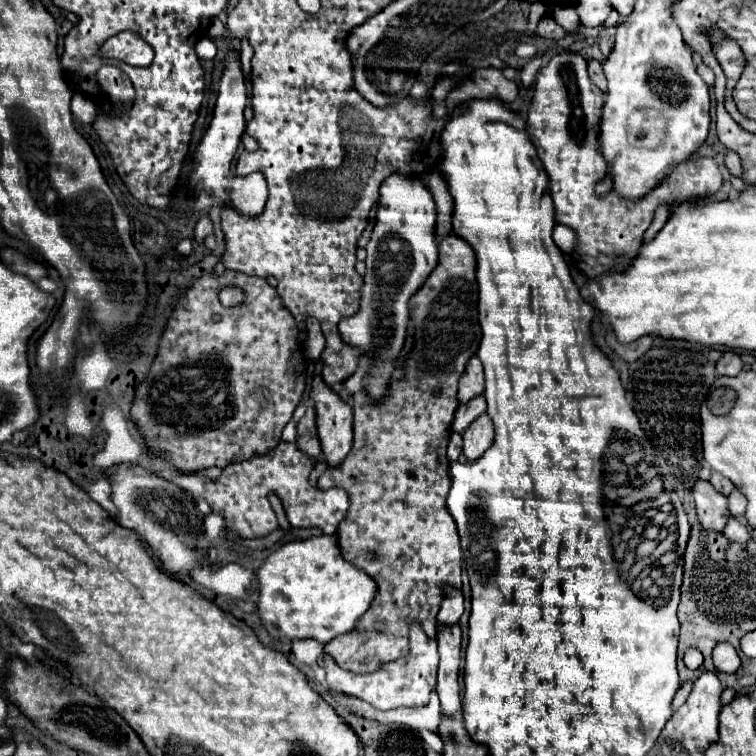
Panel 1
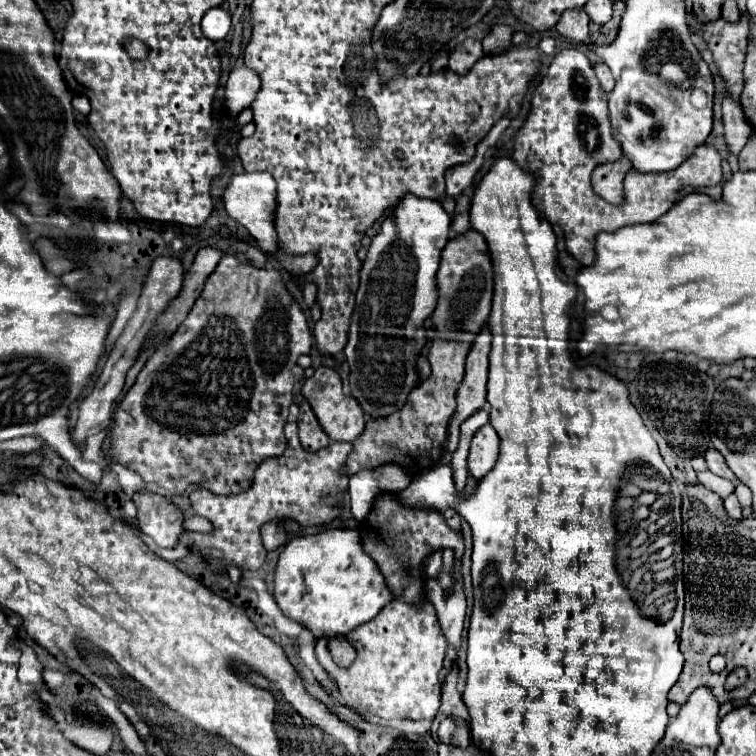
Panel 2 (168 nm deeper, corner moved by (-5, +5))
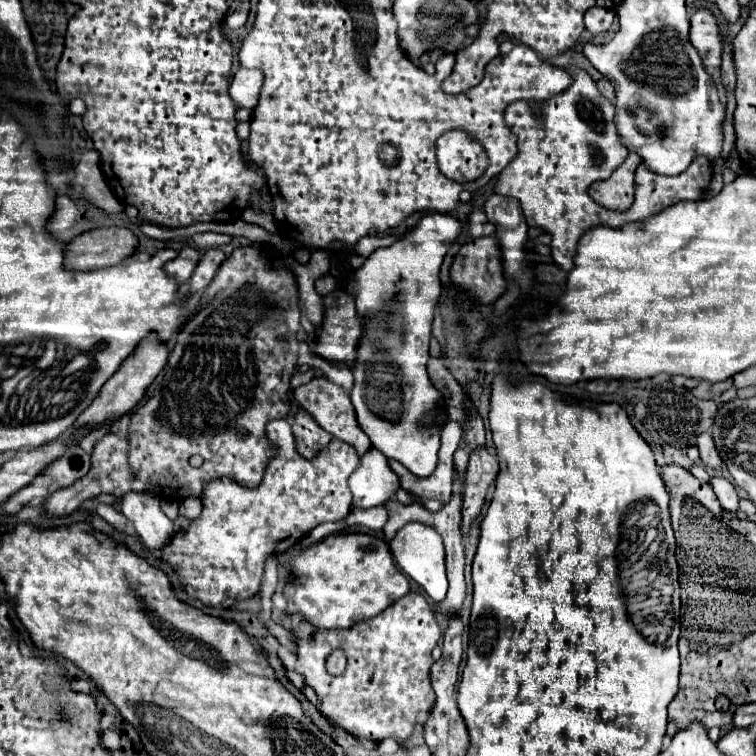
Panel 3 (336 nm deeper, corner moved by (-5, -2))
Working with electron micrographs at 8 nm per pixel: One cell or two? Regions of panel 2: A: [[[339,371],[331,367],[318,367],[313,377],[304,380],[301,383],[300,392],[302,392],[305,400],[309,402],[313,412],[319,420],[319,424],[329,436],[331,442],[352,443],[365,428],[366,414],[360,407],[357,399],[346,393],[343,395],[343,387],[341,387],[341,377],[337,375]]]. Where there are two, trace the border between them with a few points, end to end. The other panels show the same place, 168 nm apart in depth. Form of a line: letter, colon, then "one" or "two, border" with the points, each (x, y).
A: one

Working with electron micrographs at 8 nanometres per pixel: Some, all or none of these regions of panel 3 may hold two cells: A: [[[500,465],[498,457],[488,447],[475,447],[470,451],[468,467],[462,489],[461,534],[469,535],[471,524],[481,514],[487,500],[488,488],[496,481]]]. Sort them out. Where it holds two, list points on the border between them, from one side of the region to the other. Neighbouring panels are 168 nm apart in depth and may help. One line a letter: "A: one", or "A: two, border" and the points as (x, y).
A: one

